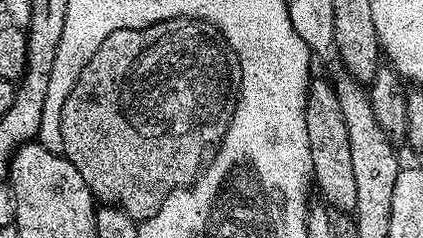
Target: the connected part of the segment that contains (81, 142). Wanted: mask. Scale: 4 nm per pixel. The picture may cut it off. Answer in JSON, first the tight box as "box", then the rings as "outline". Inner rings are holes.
{"box":[60,18,239,222],"outline":[[[189,18],[161,20],[158,24],[148,25],[147,28],[116,30],[116,34],[108,34],[108,38],[104,38],[100,50],[96,50],[96,54],[92,54],[84,70],[80,70],[80,78],[76,78],[76,86],[72,86],[68,102],[64,102],[64,114],[60,114],[61,155],[65,156],[68,162],[72,162],[76,170],[80,170],[80,178],[84,178],[84,182],[90,187],[90,193],[94,195],[95,201],[124,210],[133,220],[139,222],[152,218],[156,210],[160,210],[168,194],[172,194],[177,188],[185,188],[198,179],[208,157],[224,138],[232,122],[234,108],[238,105],[239,79],[238,59],[235,58],[234,51],[218,29],[211,24],[205,24],[203,20]]]}

